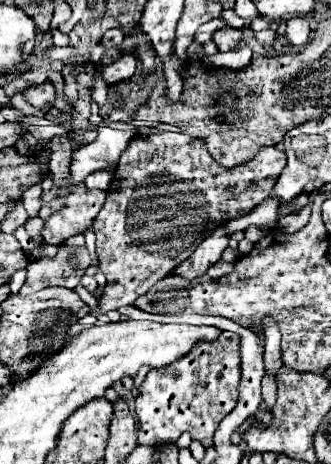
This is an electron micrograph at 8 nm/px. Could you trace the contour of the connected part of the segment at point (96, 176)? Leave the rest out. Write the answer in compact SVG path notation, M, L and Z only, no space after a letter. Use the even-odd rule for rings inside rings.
M101 170L101 172L93 172L93 174L89 174L87 178L85 178L85 186L87 188L99 188L99 190L109 190L109 184L111 184L111 172L105 172L105 170Z

